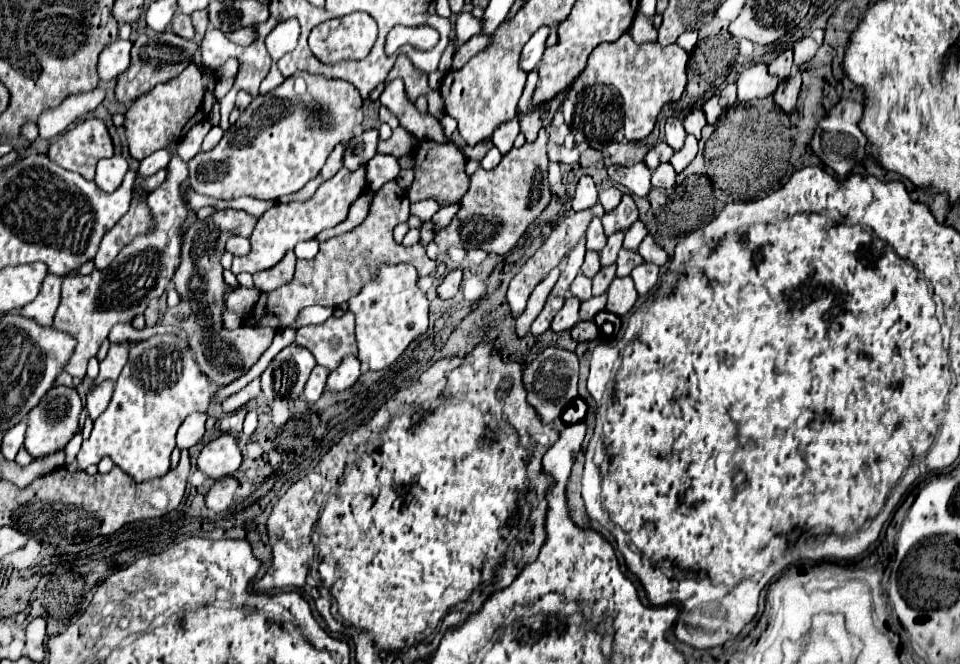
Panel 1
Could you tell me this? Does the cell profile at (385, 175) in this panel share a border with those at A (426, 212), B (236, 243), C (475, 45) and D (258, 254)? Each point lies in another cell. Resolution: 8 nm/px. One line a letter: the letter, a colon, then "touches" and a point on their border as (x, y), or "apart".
A: apart
B: apart
C: apart
D: touches (366, 178)

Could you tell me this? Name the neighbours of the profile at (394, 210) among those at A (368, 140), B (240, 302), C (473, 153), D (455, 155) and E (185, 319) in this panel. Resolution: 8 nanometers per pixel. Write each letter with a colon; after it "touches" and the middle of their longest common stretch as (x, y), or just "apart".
A: apart
B: touches (256, 300)
C: apart
D: touches (407, 196)
E: touches (260, 326)

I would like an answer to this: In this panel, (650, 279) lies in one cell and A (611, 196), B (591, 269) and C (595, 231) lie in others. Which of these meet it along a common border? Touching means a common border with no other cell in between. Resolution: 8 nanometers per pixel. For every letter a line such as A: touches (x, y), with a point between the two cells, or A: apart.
A: apart
B: apart
C: apart

